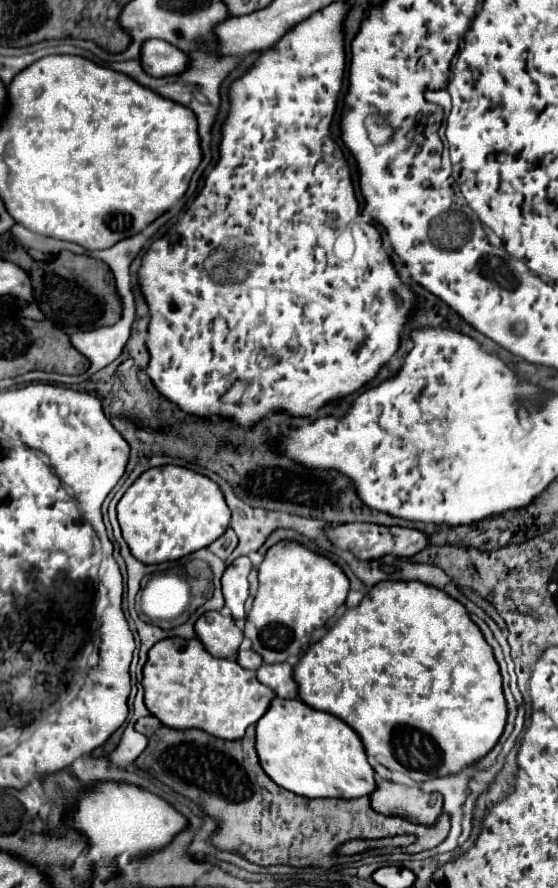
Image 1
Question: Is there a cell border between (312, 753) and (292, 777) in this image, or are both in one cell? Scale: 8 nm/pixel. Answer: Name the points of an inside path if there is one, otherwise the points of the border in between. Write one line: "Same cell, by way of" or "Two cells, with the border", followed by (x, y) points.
Same cell, by way of (300, 764)

